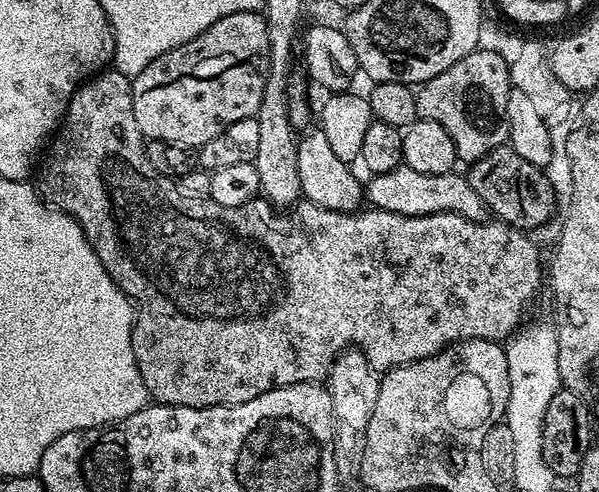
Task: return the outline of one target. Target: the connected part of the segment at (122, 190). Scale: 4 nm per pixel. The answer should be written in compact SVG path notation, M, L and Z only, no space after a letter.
M117 70L99 71L93 78L79 84L66 107L66 115L62 117L56 135L49 141L50 153L38 172L36 187L39 196L51 208L66 212L73 220L78 221L96 258L100 258L104 270L108 270L112 282L116 282L116 286L120 286L123 294L132 301L136 309L132 354L136 358L140 378L144 378L144 386L151 401L189 408L221 408L231 404L243 404L264 394L269 388L325 381L330 367L350 345L366 355L366 361L371 368L385 374L402 364L435 356L437 352L444 351L452 344L459 344L461 340L502 342L519 331L523 323L522 315L525 314L530 299L537 294L538 283L541 280L543 283L544 280L544 260L538 257L538 248L526 237L529 235L525 231L511 228L505 222L490 224L491 222L469 220L451 212L401 216L371 207L370 212L355 210L349 213L330 211L309 202L299 202L285 212L275 210L264 198L249 200L244 206L220 206L215 200L198 194L178 196L178 188L174 185L177 183L171 177L157 174L145 176L138 169L144 164L146 140L140 126L136 126L136 114L132 110L133 93L131 77Z

